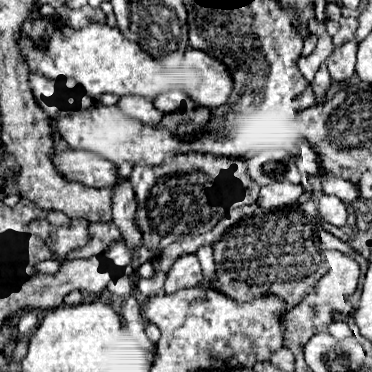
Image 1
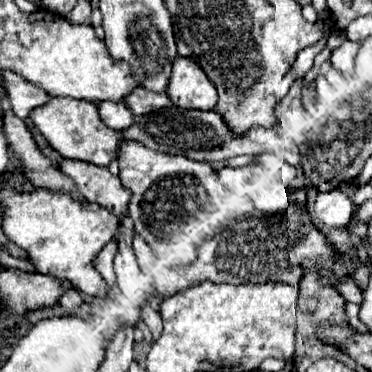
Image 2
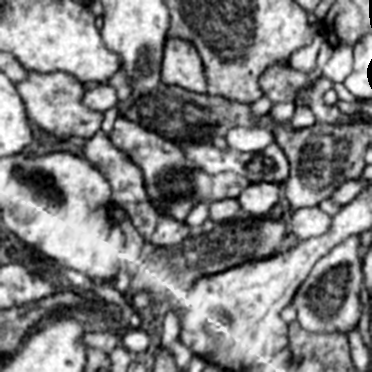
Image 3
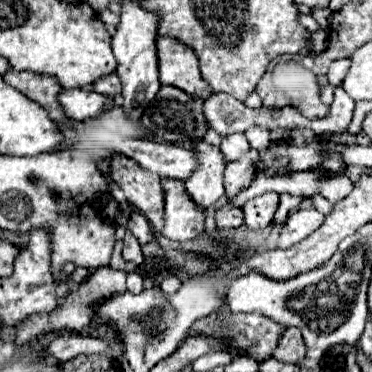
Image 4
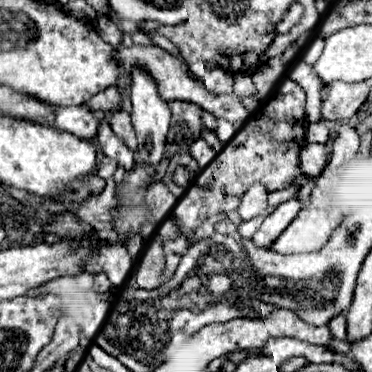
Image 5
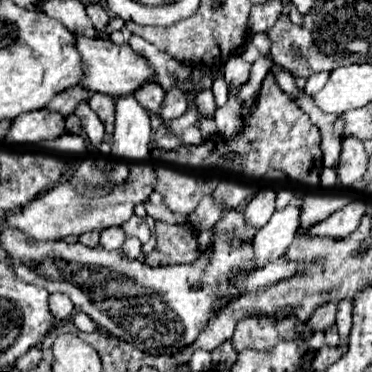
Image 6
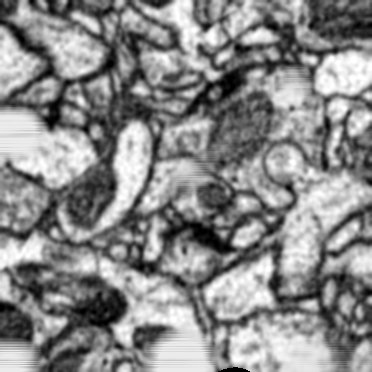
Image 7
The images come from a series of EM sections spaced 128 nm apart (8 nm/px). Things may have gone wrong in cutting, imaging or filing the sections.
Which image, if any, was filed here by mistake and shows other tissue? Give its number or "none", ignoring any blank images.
none

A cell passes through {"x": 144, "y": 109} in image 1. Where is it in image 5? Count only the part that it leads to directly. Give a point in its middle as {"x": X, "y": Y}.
{"x": 80, "y": 122}

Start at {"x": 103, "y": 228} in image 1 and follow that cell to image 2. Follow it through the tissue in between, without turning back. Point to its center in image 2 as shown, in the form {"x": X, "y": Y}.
{"x": 104, "y": 261}

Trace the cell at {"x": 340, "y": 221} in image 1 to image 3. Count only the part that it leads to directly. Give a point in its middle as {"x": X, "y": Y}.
{"x": 309, "y": 222}

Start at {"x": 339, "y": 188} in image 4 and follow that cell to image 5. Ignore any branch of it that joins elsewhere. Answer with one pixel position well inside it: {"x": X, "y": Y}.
{"x": 312, "y": 158}

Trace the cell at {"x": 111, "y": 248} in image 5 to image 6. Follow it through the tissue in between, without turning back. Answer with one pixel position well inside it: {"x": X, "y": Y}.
{"x": 112, "y": 238}

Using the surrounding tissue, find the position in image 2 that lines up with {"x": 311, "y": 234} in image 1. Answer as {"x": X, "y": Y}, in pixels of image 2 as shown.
{"x": 313, "y": 210}

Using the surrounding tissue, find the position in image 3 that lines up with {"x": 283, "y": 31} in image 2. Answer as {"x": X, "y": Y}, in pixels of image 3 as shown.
{"x": 283, "y": 34}

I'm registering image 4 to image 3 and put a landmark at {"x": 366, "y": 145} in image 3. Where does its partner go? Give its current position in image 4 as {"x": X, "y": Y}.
{"x": 371, "y": 148}

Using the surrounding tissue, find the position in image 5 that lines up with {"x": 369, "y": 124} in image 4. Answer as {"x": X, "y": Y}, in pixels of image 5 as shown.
{"x": 354, "y": 105}

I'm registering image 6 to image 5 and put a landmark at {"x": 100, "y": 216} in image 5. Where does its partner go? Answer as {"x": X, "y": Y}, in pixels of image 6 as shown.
{"x": 86, "y": 179}

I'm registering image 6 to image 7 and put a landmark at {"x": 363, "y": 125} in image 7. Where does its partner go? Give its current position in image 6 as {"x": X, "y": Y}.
{"x": 356, "y": 144}

